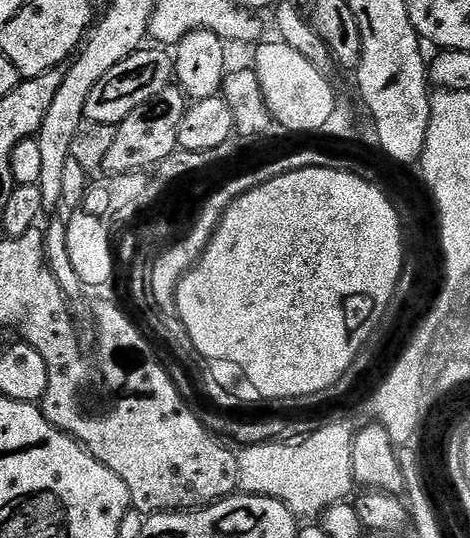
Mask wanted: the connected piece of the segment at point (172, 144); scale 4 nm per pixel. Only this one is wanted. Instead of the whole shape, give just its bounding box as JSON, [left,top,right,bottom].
[102,86,189,177]

